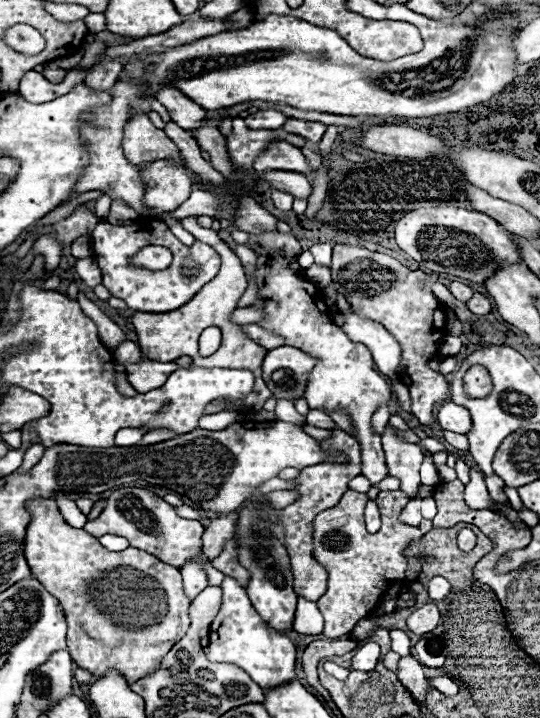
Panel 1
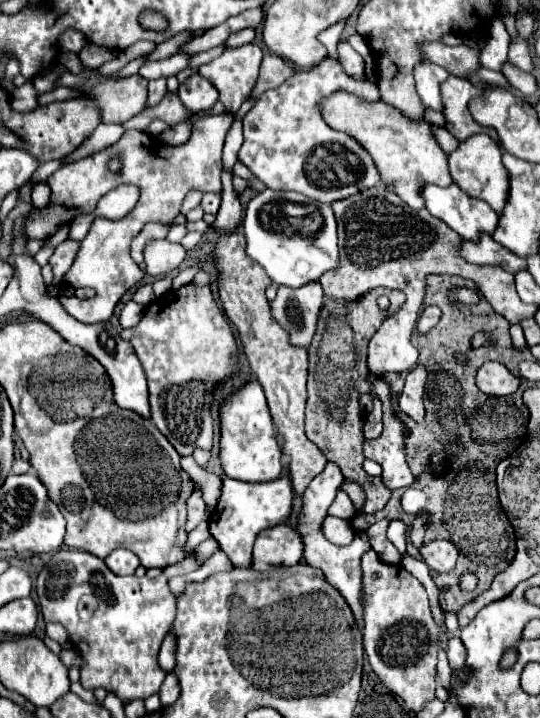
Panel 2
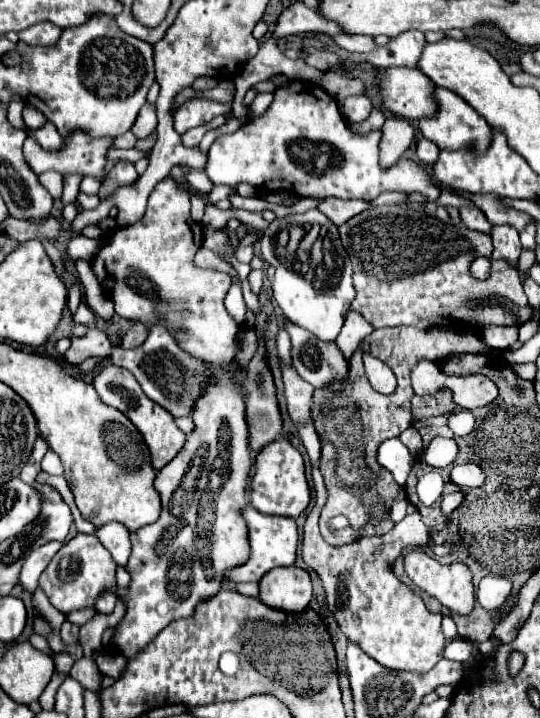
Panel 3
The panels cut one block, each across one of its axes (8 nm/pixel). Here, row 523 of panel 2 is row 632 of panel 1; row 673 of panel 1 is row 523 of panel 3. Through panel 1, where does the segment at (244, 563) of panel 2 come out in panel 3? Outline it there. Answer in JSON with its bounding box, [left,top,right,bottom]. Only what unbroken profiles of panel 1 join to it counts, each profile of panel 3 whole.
[226,506,298,582]

